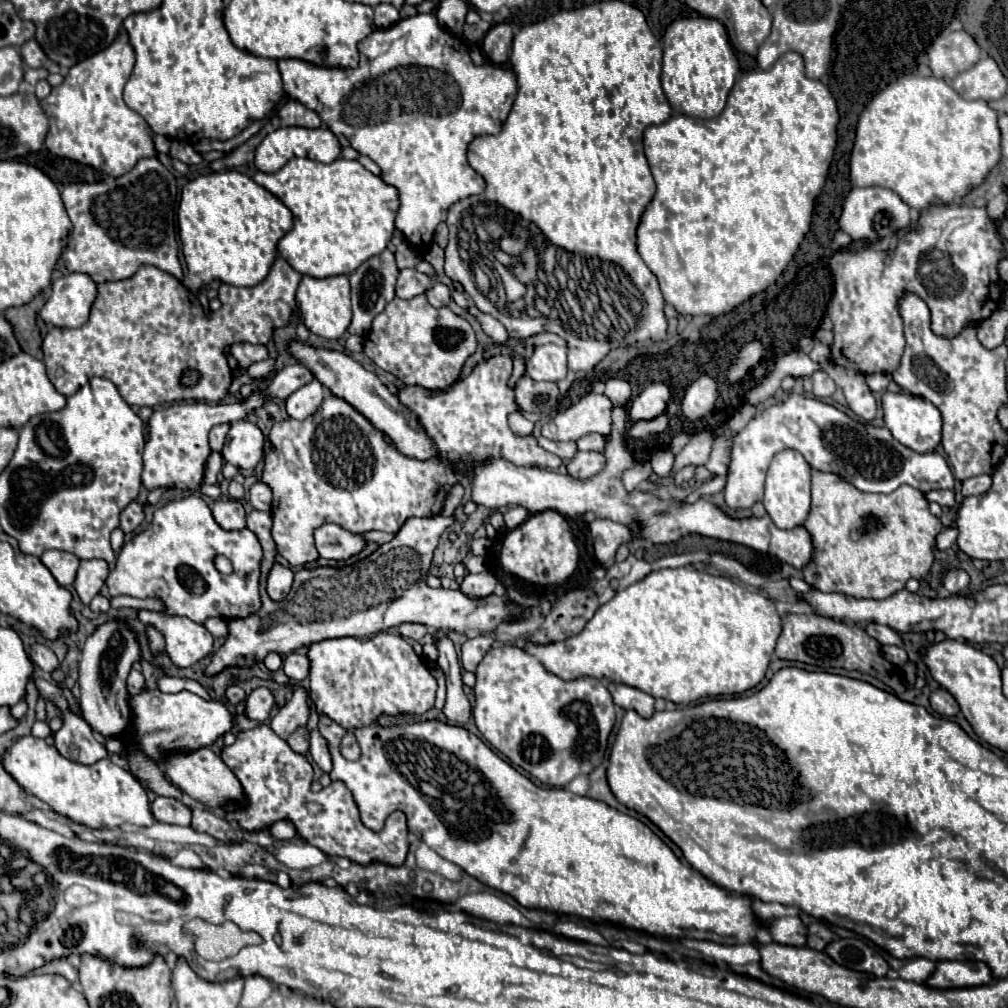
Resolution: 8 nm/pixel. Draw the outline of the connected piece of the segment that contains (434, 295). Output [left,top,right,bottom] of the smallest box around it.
[427,282,451,308]

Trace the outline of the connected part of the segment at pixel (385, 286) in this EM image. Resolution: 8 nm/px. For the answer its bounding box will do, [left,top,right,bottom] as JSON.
[349,250,399,338]

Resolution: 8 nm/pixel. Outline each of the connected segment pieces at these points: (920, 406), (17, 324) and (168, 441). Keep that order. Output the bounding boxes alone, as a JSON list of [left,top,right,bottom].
[[883,392,943,454],[5,294,47,360],[143,364,313,490]]

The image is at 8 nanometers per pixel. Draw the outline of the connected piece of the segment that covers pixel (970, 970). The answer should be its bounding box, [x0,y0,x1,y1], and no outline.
[927,962,993,988]

